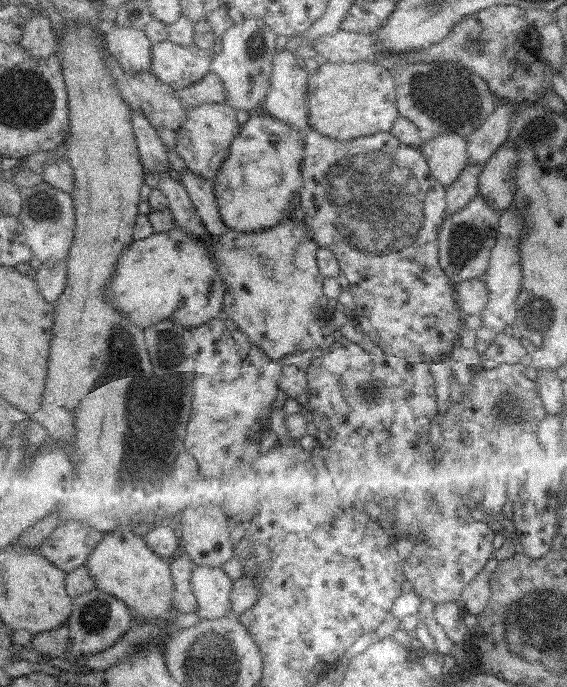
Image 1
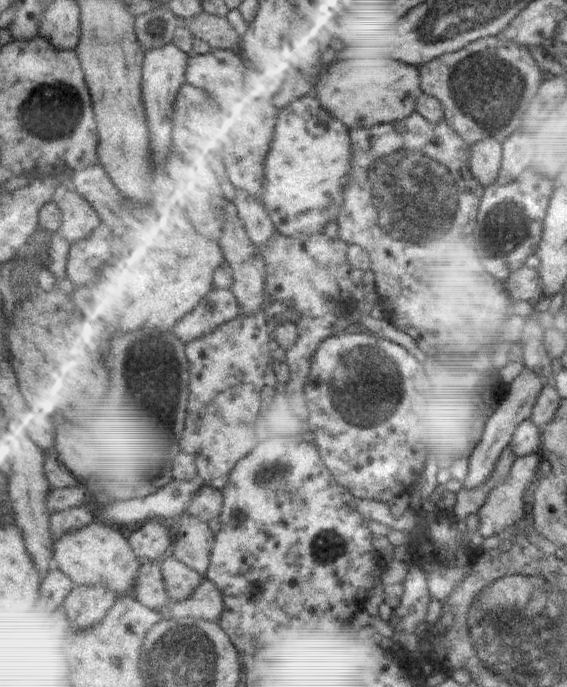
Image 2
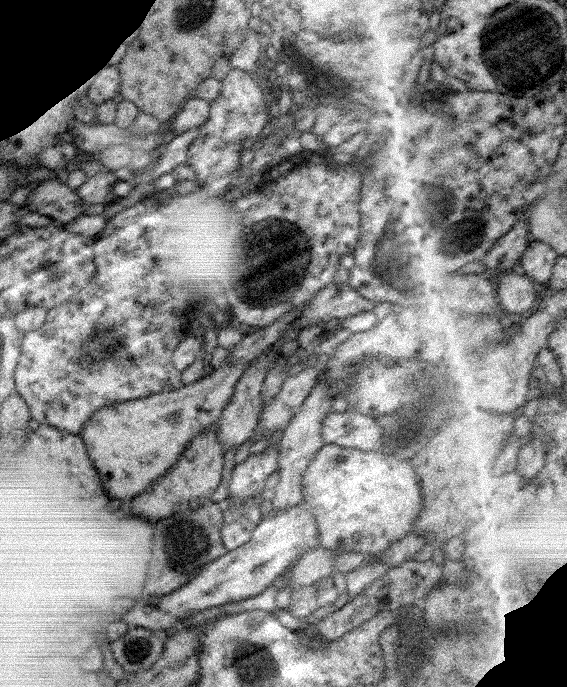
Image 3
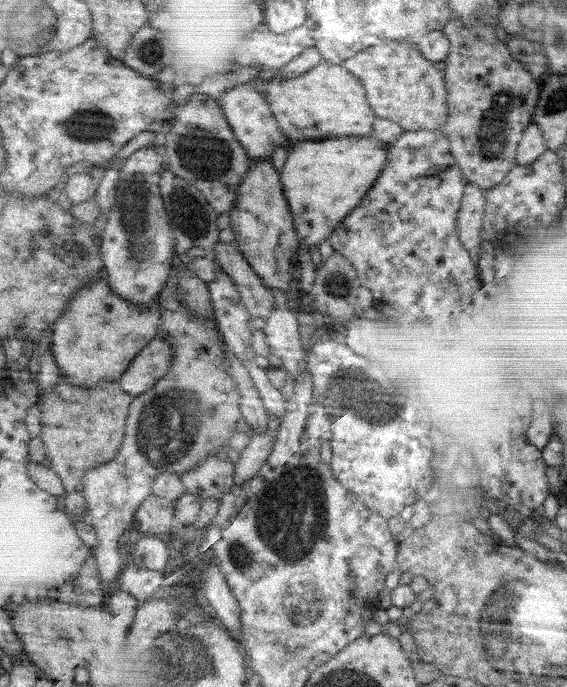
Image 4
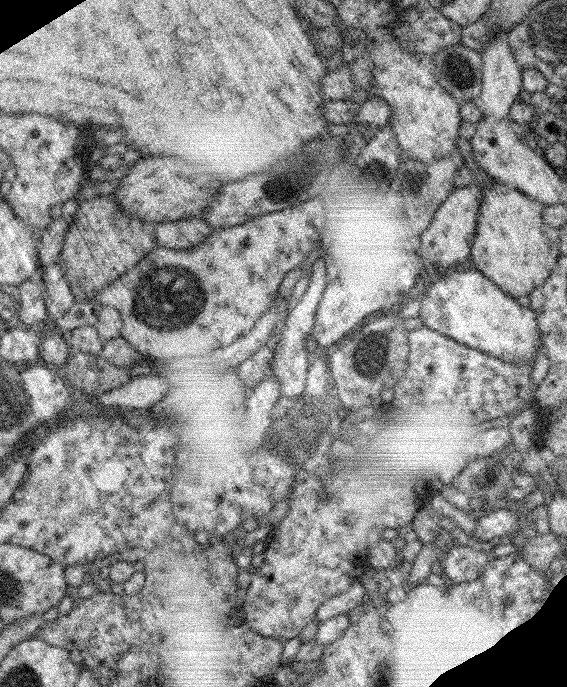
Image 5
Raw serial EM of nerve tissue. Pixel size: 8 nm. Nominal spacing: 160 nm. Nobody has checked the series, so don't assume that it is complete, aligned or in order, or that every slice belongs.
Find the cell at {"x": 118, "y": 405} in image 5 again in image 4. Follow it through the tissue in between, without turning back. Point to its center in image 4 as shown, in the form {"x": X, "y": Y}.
{"x": 255, "y": 457}

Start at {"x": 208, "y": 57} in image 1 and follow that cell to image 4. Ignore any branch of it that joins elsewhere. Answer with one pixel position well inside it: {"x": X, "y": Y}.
{"x": 248, "y": 112}

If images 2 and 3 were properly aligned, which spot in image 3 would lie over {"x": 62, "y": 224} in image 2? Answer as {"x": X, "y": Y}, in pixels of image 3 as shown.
{"x": 337, "y": 600}

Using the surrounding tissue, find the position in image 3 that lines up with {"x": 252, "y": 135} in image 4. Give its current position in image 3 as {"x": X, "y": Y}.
{"x": 139, "y": 515}

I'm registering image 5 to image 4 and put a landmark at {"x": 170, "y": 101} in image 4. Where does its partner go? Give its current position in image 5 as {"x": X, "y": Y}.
{"x": 441, "y": 123}

